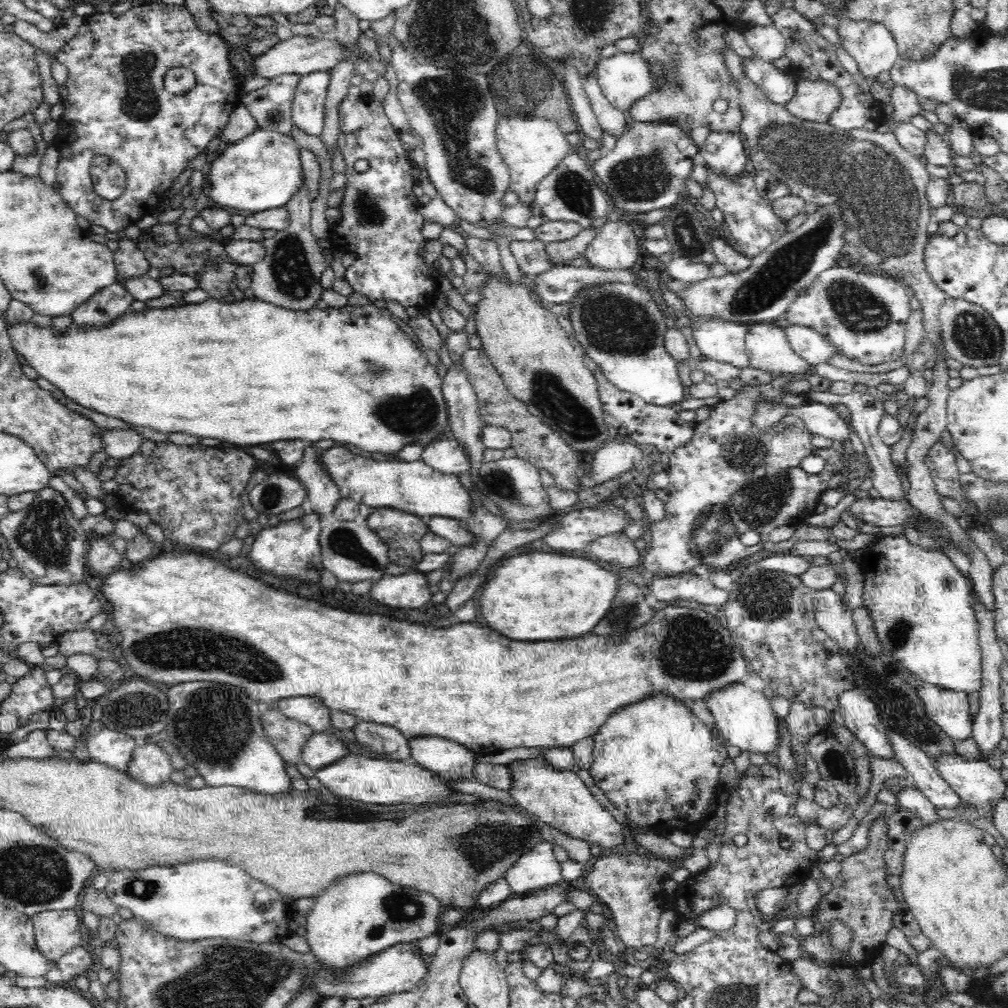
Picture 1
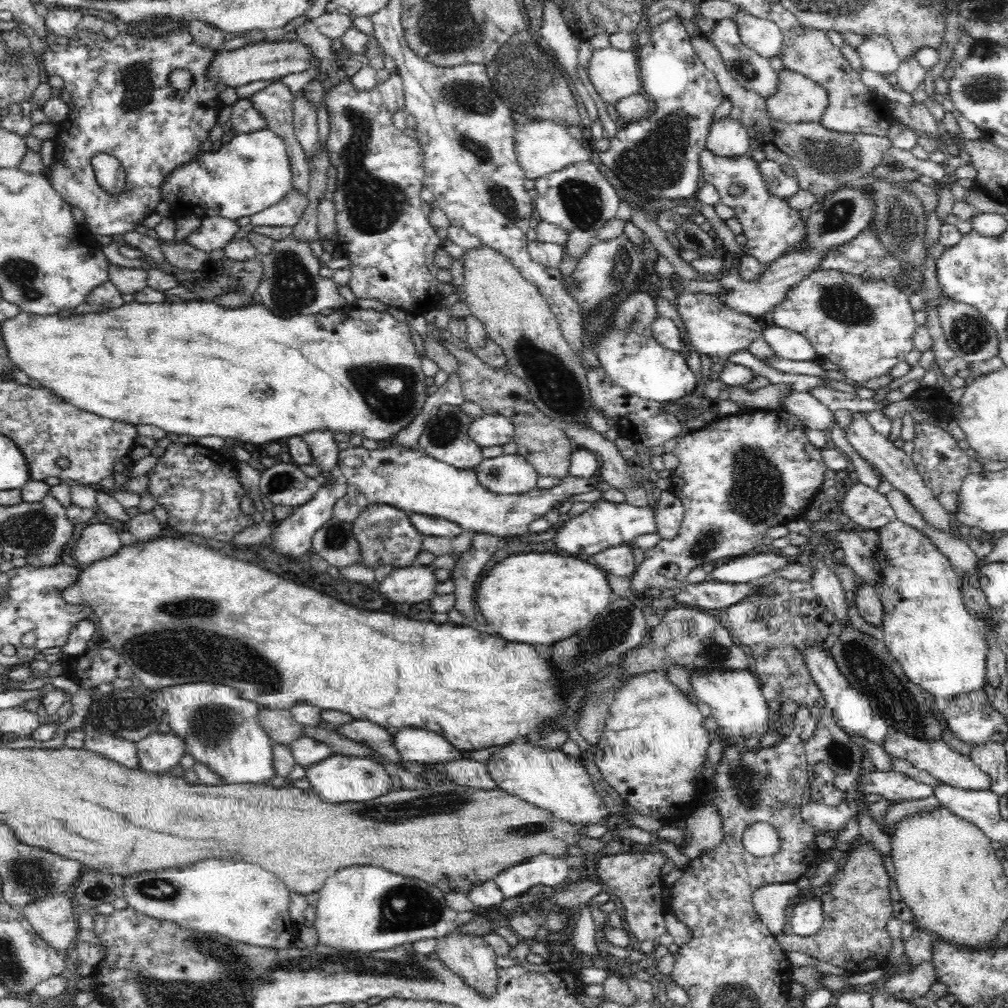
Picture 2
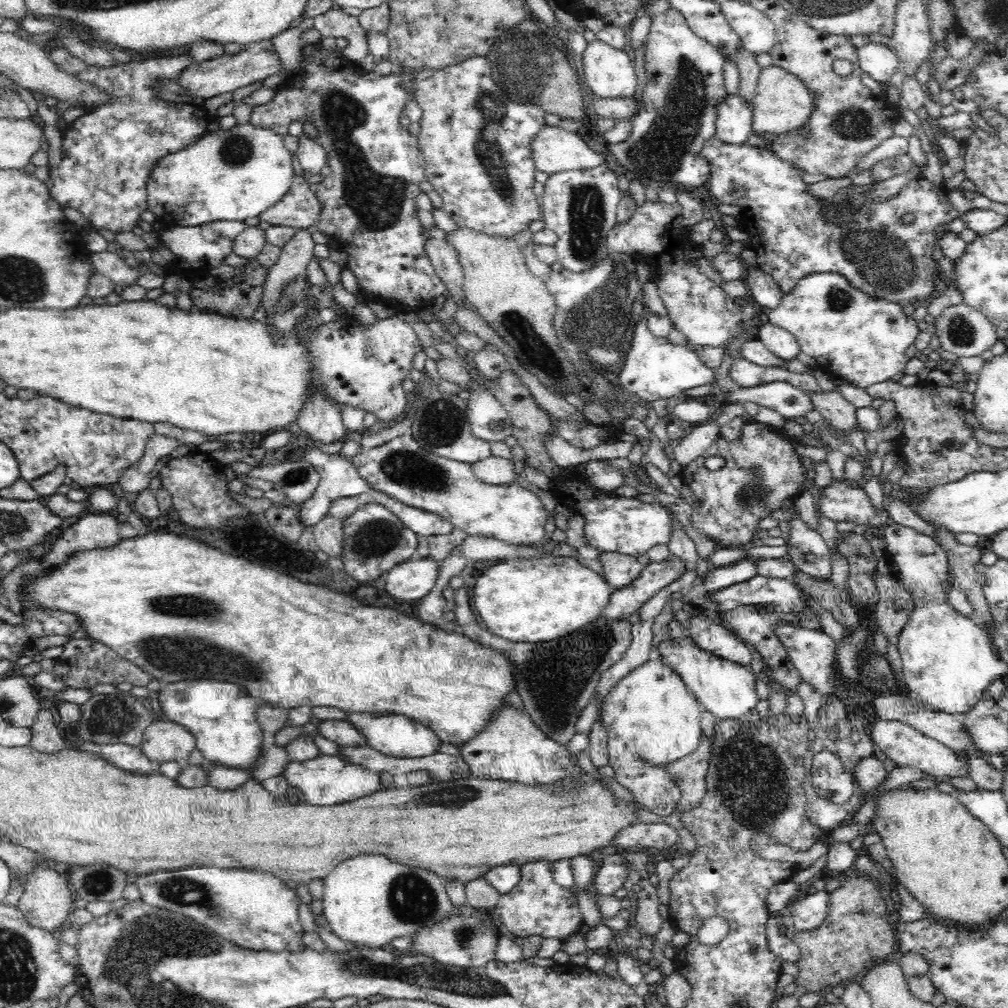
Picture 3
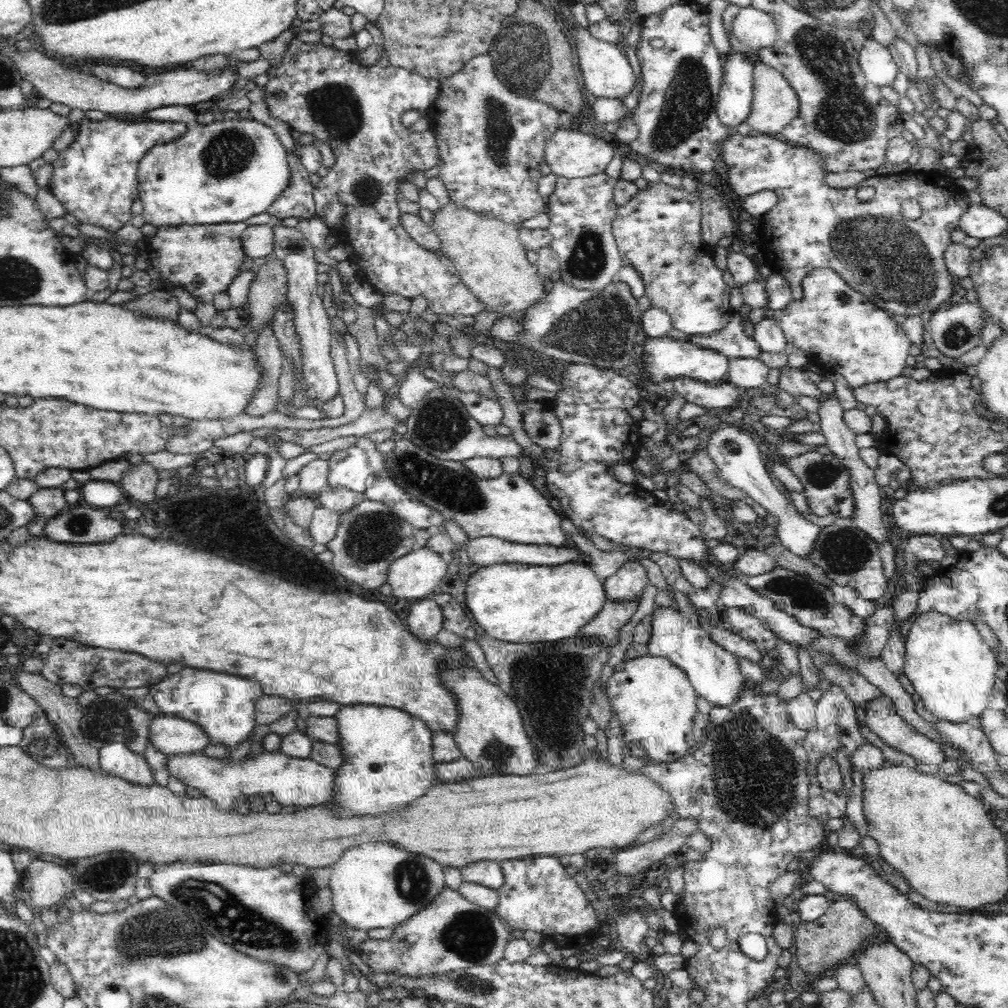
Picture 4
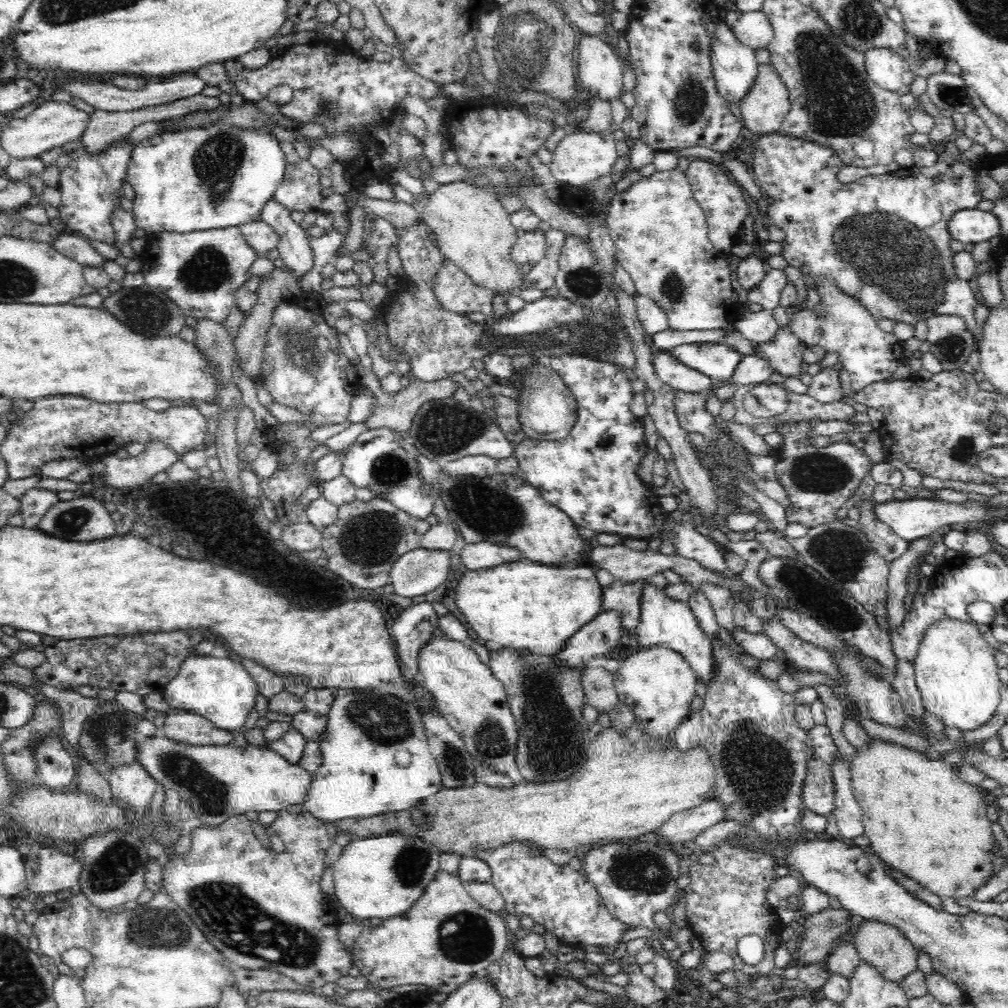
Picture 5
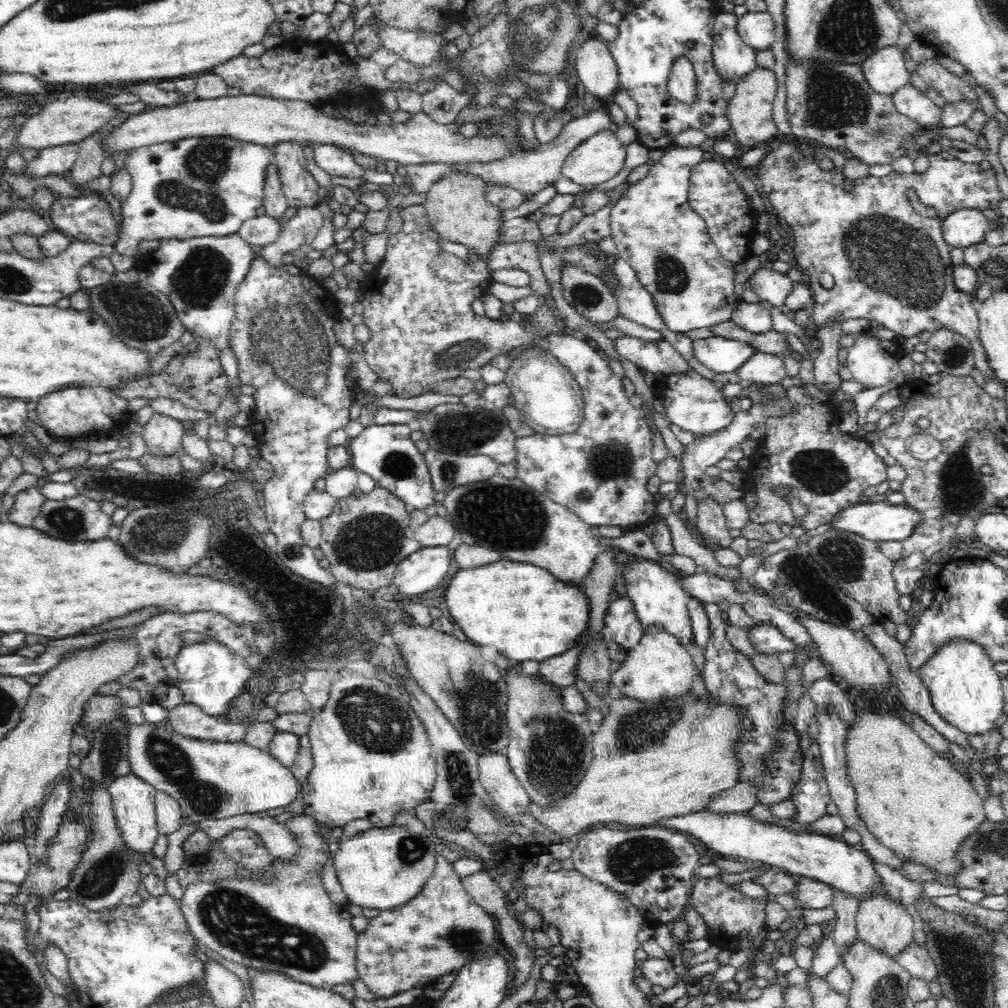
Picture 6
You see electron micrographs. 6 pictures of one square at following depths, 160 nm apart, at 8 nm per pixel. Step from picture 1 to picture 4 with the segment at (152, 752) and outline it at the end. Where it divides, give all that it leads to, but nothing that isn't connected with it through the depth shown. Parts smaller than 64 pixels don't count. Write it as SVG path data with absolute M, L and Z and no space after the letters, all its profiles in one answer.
M161 713L153 715L148 740L167 756L194 754L211 745L210 737L196 723Z

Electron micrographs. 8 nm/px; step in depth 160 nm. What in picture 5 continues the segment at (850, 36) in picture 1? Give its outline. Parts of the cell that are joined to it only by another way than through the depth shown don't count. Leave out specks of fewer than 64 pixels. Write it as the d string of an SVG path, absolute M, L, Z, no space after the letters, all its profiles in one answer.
M872 48L865 52L865 68L871 82L880 88L898 92L904 85L903 59L899 53L889 48Z

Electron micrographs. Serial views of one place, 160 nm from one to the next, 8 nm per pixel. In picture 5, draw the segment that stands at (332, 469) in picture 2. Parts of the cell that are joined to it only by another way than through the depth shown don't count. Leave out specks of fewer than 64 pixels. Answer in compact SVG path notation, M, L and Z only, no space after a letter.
M272 197L262 208L261 219L276 231L279 236L279 258L282 259L284 267L290 270L290 274L300 281L314 268L312 245L302 227L290 214L286 207Z

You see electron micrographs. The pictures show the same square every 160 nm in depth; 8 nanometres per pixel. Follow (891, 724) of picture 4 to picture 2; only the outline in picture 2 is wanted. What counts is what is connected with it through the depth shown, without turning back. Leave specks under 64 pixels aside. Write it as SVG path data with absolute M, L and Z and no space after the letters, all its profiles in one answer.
M890 730L885 736L883 747L891 758L908 762L920 770L927 770L935 779L950 787L966 791L984 791L990 790L990 786L992 786L992 778L988 774L984 773L969 756L963 756L959 752L951 750L943 739L926 741L914 738L908 733Z

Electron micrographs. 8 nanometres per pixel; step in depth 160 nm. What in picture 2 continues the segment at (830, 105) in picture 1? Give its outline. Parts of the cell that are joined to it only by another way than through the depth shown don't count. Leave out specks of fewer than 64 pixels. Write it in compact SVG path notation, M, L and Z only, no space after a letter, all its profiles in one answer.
M792 70L778 72L776 92L765 98L765 106L770 118L782 122L819 122L829 103L825 88Z

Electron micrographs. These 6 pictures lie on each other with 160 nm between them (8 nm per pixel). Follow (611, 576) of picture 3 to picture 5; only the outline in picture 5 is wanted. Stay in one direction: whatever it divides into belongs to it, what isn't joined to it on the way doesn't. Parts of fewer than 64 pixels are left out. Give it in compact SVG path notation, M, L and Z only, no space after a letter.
M646 578L634 582L614 580L603 587L603 610L615 610L620 615L625 634L629 636L637 634L637 626L641 619L641 596L646 581Z

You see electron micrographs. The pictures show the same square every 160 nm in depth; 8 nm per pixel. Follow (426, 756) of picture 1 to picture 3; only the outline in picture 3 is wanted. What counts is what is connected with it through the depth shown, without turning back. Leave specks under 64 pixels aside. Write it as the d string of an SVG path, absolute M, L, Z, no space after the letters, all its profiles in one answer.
M347 713L347 721L361 730L369 748L393 758L420 758L430 756L441 748L438 735L414 719L401 714L374 716L374 713Z

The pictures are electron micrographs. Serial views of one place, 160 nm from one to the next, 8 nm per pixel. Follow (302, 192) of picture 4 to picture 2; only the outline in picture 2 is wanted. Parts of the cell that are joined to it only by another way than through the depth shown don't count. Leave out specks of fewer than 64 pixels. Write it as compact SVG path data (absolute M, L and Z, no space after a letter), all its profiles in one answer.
M296 189L290 190L288 194L280 202L273 204L249 216L250 223L253 226L294 226L300 222L300 218L304 216L308 204L307 193L300 193Z

